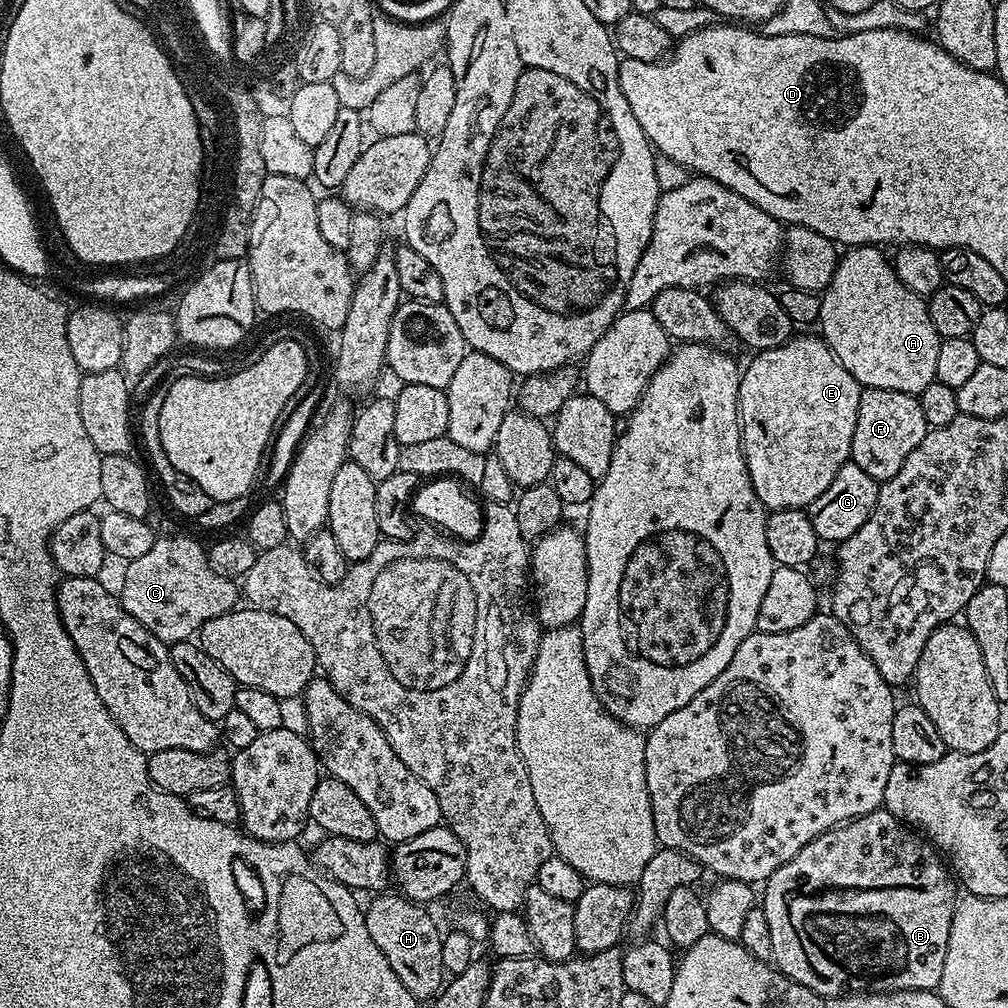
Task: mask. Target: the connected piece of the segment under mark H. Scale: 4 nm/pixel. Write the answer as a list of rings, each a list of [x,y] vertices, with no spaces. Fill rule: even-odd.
[[[376,894],[369,899],[372,901],[364,908],[366,930],[370,930],[374,946],[386,954],[386,962],[390,962],[394,974],[402,978],[402,986],[406,986],[406,990],[410,990],[417,1000],[431,1001],[446,983],[442,931],[425,905],[417,904],[403,894],[388,895]]]

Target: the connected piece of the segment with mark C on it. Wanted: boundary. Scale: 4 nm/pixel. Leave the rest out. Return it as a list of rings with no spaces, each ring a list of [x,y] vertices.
[[[161,535],[154,542],[154,546],[150,546],[150,550],[142,554],[142,558],[127,561],[125,568],[128,569],[124,572],[124,581],[120,584],[120,592],[118,591],[120,605],[126,610],[126,614],[142,622],[142,626],[146,626],[150,634],[154,634],[169,646],[177,644],[179,640],[192,640],[202,625],[210,622],[210,618],[218,618],[237,607],[242,596],[241,589],[233,577],[213,568],[208,560],[205,545],[200,545],[188,536]]]

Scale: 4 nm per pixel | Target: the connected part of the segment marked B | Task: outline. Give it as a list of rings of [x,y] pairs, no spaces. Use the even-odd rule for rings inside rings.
[[[877,810],[841,824],[831,832],[824,832],[814,838],[790,862],[778,866],[774,874],[763,885],[762,907],[766,922],[770,925],[770,938],[774,945],[772,960],[789,980],[806,986],[820,996],[842,996],[845,994],[867,994],[870,992],[901,992],[902,990],[922,990],[930,992],[940,987],[942,966],[946,966],[946,946],[950,942],[952,919],[958,899],[958,888],[942,859],[941,853],[923,835],[917,834],[903,820],[886,810]]]

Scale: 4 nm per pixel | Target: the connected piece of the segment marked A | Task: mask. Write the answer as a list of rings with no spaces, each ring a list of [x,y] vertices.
[[[852,246],[845,252],[848,253],[837,259],[834,278],[830,278],[830,286],[822,293],[819,335],[828,343],[838,362],[842,362],[864,388],[913,394],[926,390],[936,378],[934,366],[938,363],[938,346],[942,339],[938,330],[934,330],[934,322],[930,322],[927,299],[914,294],[914,290],[898,278],[893,261],[889,257],[887,260],[879,247]]]

